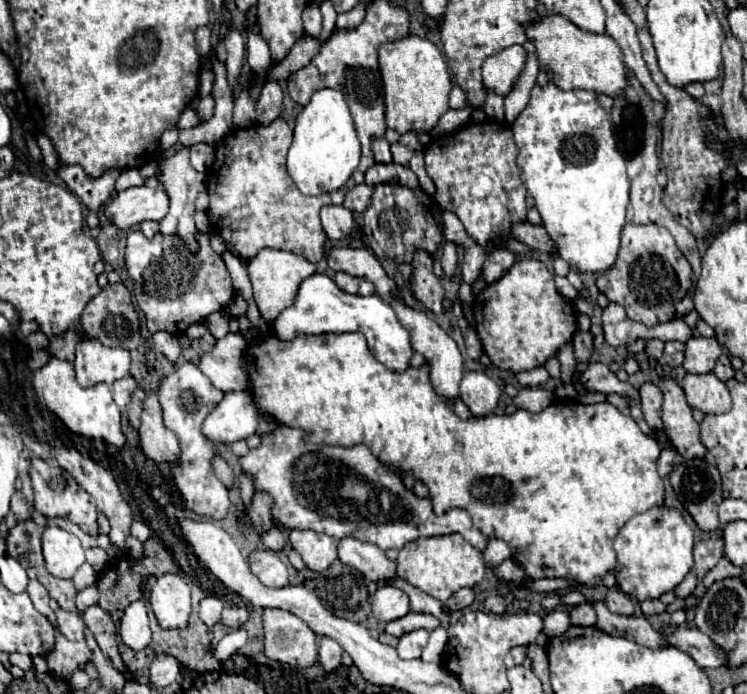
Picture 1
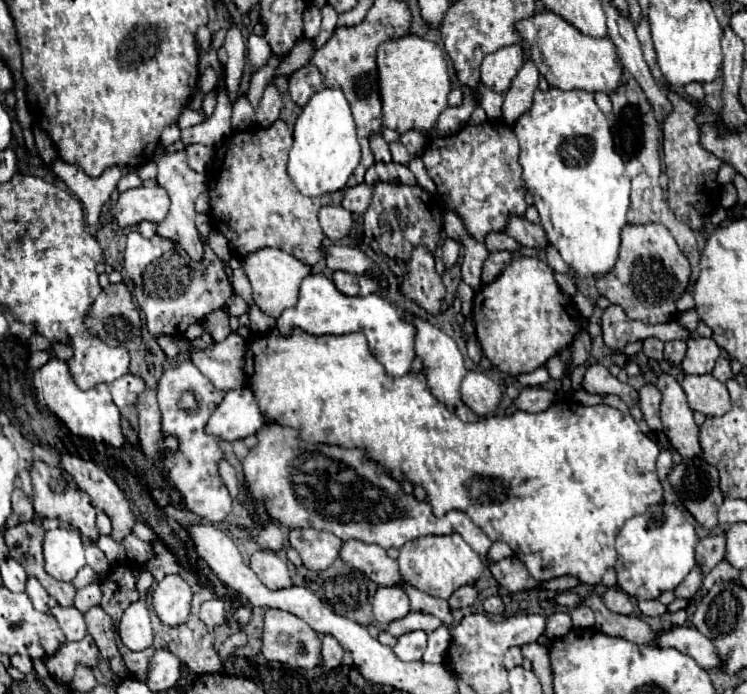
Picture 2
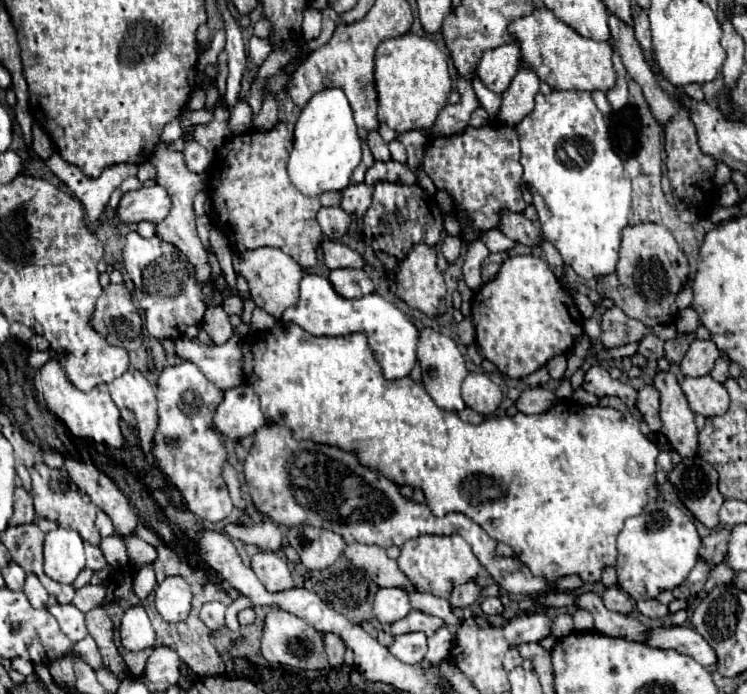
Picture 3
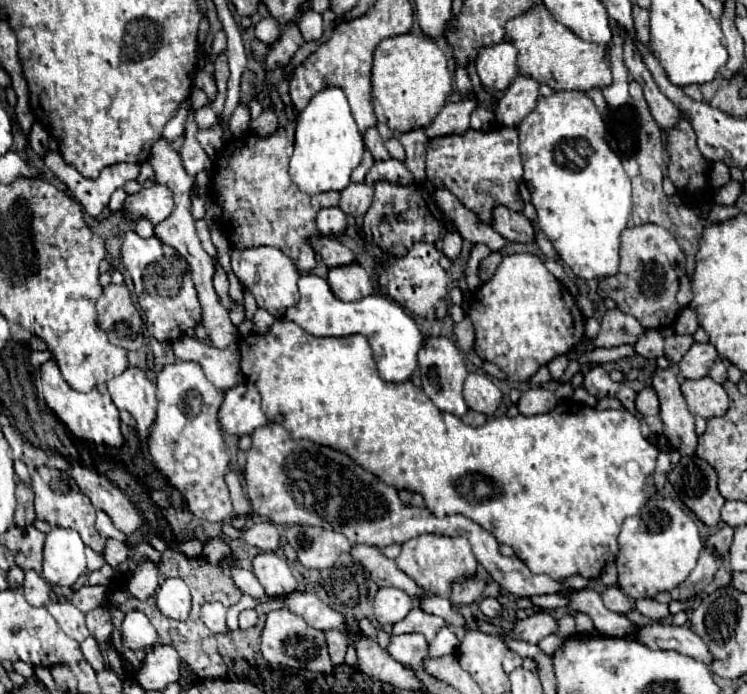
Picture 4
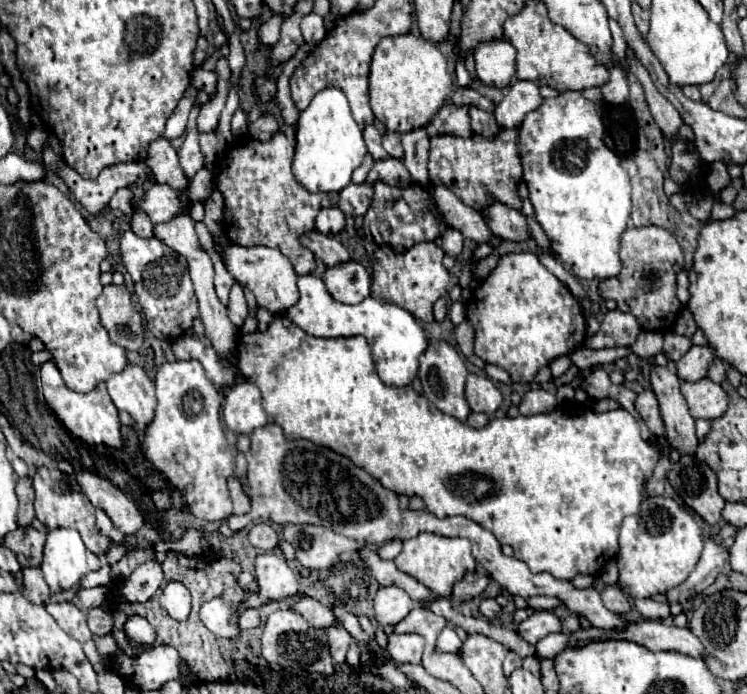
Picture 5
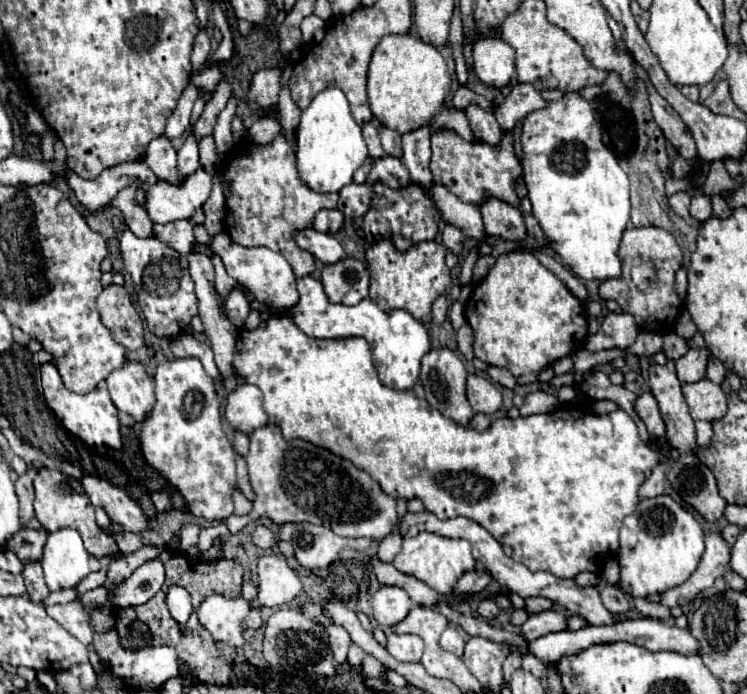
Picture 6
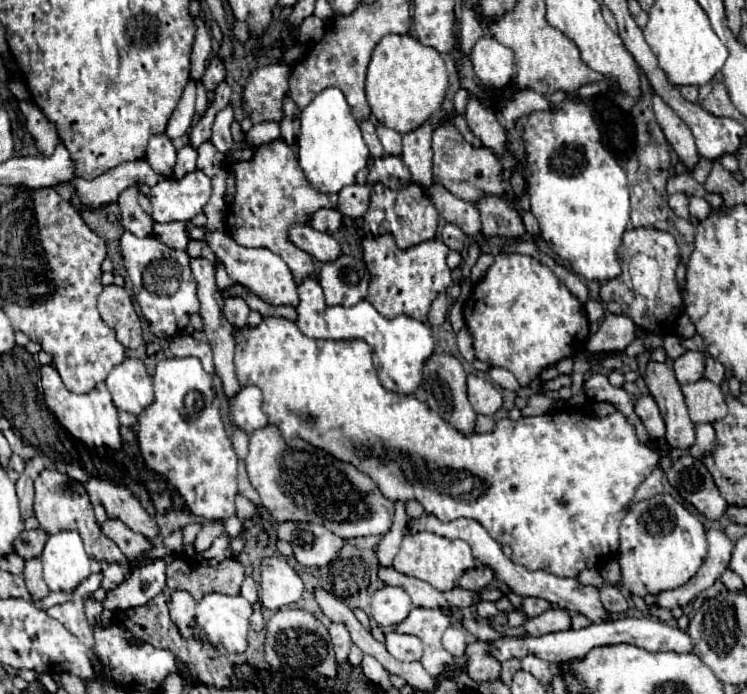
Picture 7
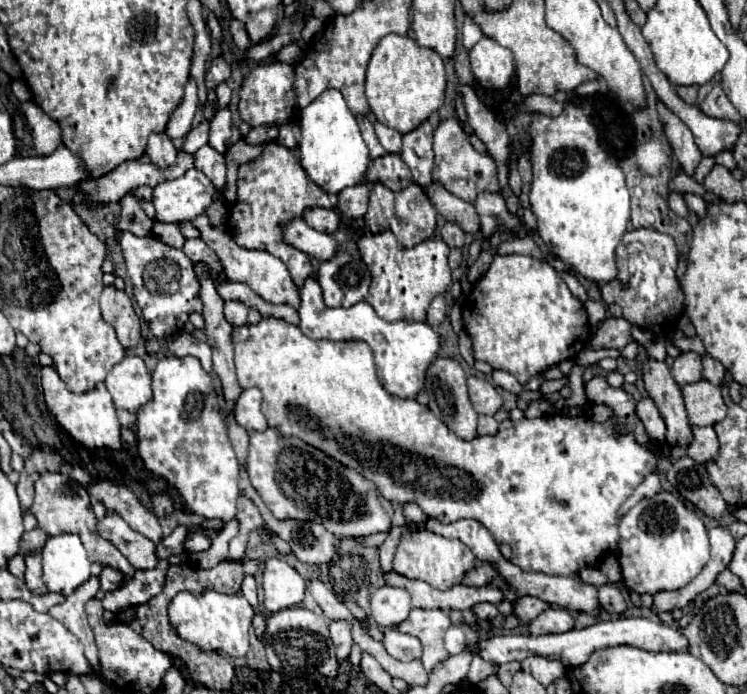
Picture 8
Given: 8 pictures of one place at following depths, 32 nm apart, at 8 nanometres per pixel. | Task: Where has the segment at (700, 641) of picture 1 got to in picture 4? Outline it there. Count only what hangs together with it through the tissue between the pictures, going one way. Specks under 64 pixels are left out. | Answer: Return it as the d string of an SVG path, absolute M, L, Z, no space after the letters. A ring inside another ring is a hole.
M644 624L638 626L632 638L650 650L674 650L692 656L704 664L712 662L706 644L696 636L690 626L666 626L666 624Z

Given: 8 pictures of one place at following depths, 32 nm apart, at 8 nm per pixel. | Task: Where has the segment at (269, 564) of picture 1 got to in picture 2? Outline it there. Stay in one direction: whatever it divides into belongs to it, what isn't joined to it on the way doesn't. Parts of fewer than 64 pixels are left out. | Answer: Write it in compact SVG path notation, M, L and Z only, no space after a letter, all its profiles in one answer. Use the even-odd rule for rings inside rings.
M258 550L250 556L250 568L256 572L260 582L270 590L290 588L290 572L287 562L277 552L272 550Z

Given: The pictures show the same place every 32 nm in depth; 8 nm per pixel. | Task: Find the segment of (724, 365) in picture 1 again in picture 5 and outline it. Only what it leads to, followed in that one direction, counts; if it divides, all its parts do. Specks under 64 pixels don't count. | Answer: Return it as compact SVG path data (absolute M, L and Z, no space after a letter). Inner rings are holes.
M712 360L712 364L710 364L710 368L708 368L708 378L712 380L712 382L716 382L716 384L720 384L724 378L726 378L726 368L724 368L724 364L722 364L722 360Z

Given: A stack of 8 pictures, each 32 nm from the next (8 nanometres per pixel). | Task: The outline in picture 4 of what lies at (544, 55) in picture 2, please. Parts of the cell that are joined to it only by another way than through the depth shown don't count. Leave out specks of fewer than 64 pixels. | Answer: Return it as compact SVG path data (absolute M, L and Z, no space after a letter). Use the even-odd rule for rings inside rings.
M544 4L532 8L506 24L506 38L518 48L518 74L530 76L552 90L590 90L604 88L612 82L606 48L590 44L556 22Z

